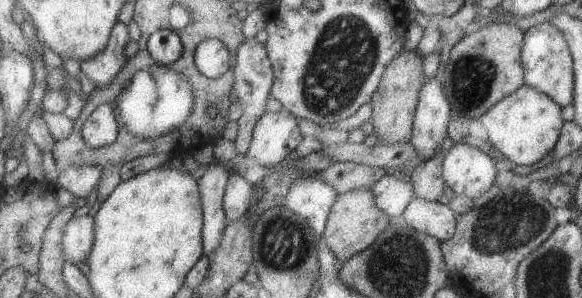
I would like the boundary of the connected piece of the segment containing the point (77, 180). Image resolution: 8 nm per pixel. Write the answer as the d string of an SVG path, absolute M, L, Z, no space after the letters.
M101 166L73 167L67 171L58 172L57 186L61 186L71 192L75 198L87 198L101 182L103 168Z

